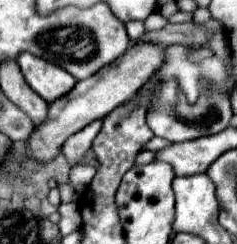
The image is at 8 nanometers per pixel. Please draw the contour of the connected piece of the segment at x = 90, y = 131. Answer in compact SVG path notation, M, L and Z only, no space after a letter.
M97 119L95 123L87 125L87 127L81 129L79 133L73 133L71 137L67 137L67 141L63 143L63 149L61 149L61 151L63 151L63 155L69 159L71 165L79 163L79 159L83 157L83 153L89 151L91 141L93 141L95 135L99 133L99 129L101 129L101 121Z

